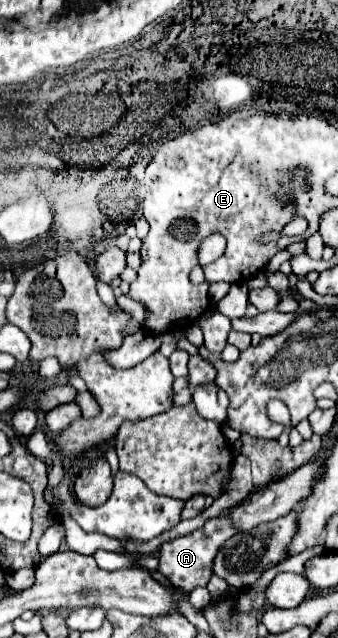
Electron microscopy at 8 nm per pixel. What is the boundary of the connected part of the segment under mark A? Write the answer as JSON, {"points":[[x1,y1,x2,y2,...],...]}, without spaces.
{"points":[[219,516,219,518,207,520,203,528,183,536,183,538,175,538,175,540,171,540,171,542,161,546,159,572,163,572,173,582,173,586,181,588,187,594,191,594,199,586,207,586,207,582,209,582,211,574,213,574,211,572,211,560,215,558,215,552,235,532,237,530,231,528,231,520,227,520,227,516]]}

